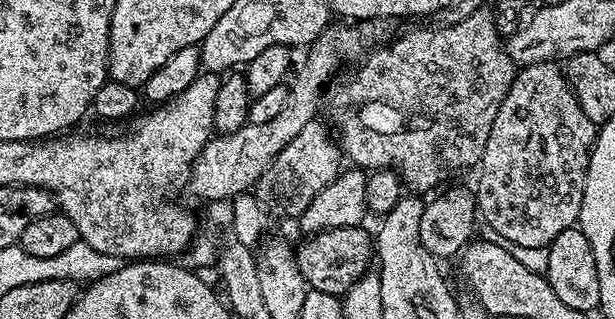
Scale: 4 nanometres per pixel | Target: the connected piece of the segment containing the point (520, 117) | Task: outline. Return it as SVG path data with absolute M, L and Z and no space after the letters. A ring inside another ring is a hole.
M558 63L520 67L513 86L509 86L509 94L505 94L505 102L501 102L501 110L497 110L497 118L493 118L489 142L485 142L483 158L477 165L479 189L474 189L473 195L482 223L491 226L500 241L515 248L546 248L561 230L576 227L596 135L596 124L585 118L585 110L581 110L581 102L577 102L573 90L567 85L564 69Z

